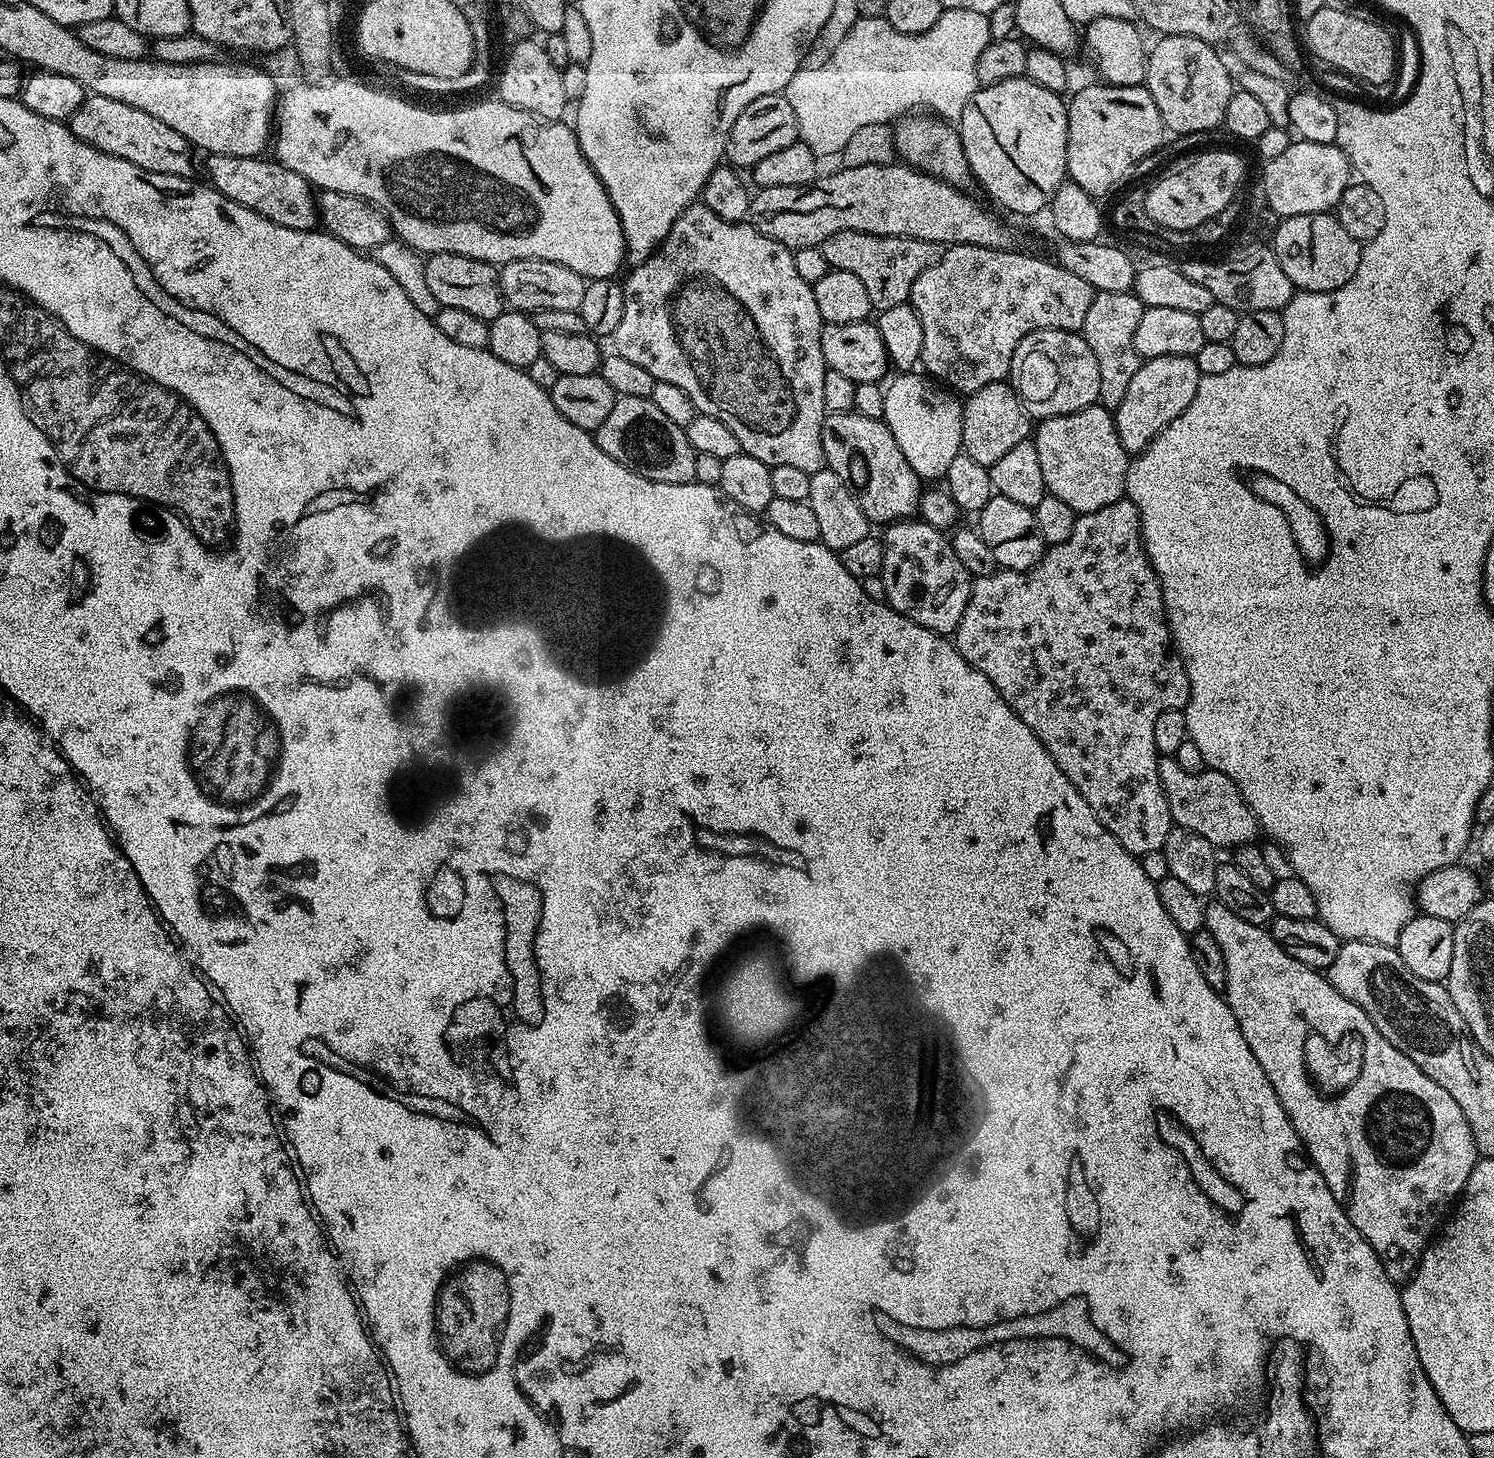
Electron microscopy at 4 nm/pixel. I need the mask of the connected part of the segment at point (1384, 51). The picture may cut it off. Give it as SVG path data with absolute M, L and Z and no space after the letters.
M1322 9L1310 17L1302 28L1307 51L1312 51L1321 60L1321 65L1351 76L1357 82L1365 80L1368 84L1384 84L1388 80L1388 84L1397 74L1397 41L1383 28L1382 23L1368 21L1364 14L1355 16L1352 12Z

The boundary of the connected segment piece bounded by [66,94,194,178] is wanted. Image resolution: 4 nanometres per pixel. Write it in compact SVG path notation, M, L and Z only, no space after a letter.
M85 95L82 106L78 106L78 110L74 110L74 114L66 123L68 129L82 142L86 142L114 158L122 158L142 170L185 178L193 175L192 155L194 155L194 149L188 140L182 138L182 134L178 134L178 130L170 130L170 126L166 126L166 122L146 114L146 110L126 106L126 102L118 102L118 98Z

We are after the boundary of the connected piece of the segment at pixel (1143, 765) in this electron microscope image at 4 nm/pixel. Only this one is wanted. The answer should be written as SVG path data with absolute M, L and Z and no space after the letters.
M1122 499L1110 506L1102 506L1097 512L1086 512L1077 515L1074 530L1066 542L1051 545L1044 556L1033 568L1025 572L1009 572L997 570L989 576L977 576L972 582L972 593L968 599L966 610L958 622L954 633L954 643L962 658L976 672L981 672L985 678L998 690L998 694L1008 703L1010 710L1030 726L1030 730L1046 746L1050 758L1070 778L1074 790L1086 798L1086 806L1094 810L1098 822L1122 842L1125 850L1139 858L1142 854L1150 854L1150 850L1163 849L1166 838L1173 830L1170 806L1166 802L1166 794L1162 790L1162 782L1158 774L1160 761L1154 746L1154 722L1162 710L1171 708L1183 709L1188 704L1190 682L1186 678L1184 664L1172 643L1172 631L1168 628L1168 619L1164 613L1164 599L1160 589L1160 580L1148 562L1140 539L1140 512L1130 499Z

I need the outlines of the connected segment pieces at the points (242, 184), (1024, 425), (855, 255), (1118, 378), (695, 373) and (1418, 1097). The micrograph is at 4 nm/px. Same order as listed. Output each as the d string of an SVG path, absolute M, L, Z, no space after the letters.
M209 155L207 157L207 183L226 198L238 202L238 206L246 206L250 210L262 214L262 218L266 218L270 222L278 222L278 226L286 226L290 230L302 230L303 232L313 231L318 224L318 196L313 185L309 184L306 178L302 178L302 174L294 174L294 170L290 170L275 159L264 159L260 156Z
M999 380L990 386L982 386L982 390L971 393L963 401L964 413L962 414L962 452L963 455L974 458L974 462L982 462L982 466L991 468L998 458L1004 457L1006 453L1018 446L1018 442L1029 439L1033 431L1034 424L1030 419L1027 410L1024 408L1024 401L1020 399L1019 394L1012 389L1011 383Z
M839 232L818 245L829 269L846 270L859 278L877 313L890 310L890 306L909 303L914 282L934 262L942 258L945 245L925 240L907 240L901 236L871 236L865 232Z
M1132 290L1120 293L1097 291L1090 302L1082 335L1090 350L1094 350L1094 358L1098 361L1099 403L1109 410L1115 410L1122 398L1126 398L1126 390L1140 369L1142 357L1138 350L1134 350L1134 330L1144 309L1144 304Z
M703 202L691 204L674 222L670 234L666 234L652 256L635 265L628 280L623 281L624 309L622 322L618 322L614 333L614 352L630 362L638 362L638 366L644 367L656 381L671 382L673 386L680 387L690 402L694 402L697 413L718 418L718 422L726 422L734 438L738 438L740 450L747 456L758 458L758 462L767 464L771 469L795 466L811 474L826 467L822 450L822 426L826 415L822 402L822 378L826 371L822 358L822 330L825 322L818 314L818 302L814 302L812 285L798 275L792 253L793 249L787 248L782 242L774 242L774 238L766 238L766 234L753 228L751 223L724 221Z
M1208 902L1204 906L1203 931L1214 934L1214 942L1218 942L1222 950L1222 959L1226 962L1226 986L1222 995L1242 1030L1242 1038L1246 1038L1246 1046L1254 1050L1254 1058L1258 1058L1258 1066L1266 1070L1266 1078L1270 1078L1270 1086L1274 1086L1274 1094L1278 1094L1278 1102L1286 1110L1298 1138L1304 1143L1308 1159L1320 1171L1322 1178L1326 1178L1326 1186L1330 1186L1330 1194L1334 1194L1336 1201L1343 1206L1346 1218L1350 1218L1354 1230L1358 1230L1358 1234L1362 1234L1362 1238L1370 1242L1374 1254L1378 1254L1388 1277L1397 1286L1403 1285L1415 1274L1422 1254L1428 1249L1434 1233L1445 1219L1444 1211L1448 1207L1451 1209L1457 1203L1470 1178L1470 1170L1474 1170L1476 1165L1478 1153L1472 1131L1466 1122L1466 1114L1462 1114L1458 1102L1454 1102L1454 1098L1450 1098L1450 1094L1446 1094L1446 1090L1442 1090L1442 1086L1438 1086L1434 1078L1427 1076L1415 1062L1406 1058L1406 1054L1402 1054L1398 1046L1390 1046L1390 1042L1382 1038L1378 1026L1370 1022L1367 1014L1358 1006L1354 1006L1350 998L1342 998L1342 994L1334 990L1334 986L1323 971L1298 962L1298 958L1290 958L1290 954L1286 954L1286 950L1282 950L1282 946L1274 942L1272 933L1267 927L1238 918L1238 914L1234 914L1234 910L1229 910L1225 904Z

